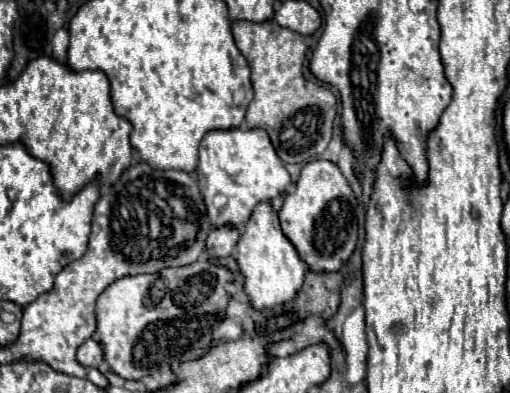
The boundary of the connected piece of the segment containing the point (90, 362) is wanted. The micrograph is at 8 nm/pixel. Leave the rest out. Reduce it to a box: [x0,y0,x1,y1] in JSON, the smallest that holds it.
[77,339,103,367]

